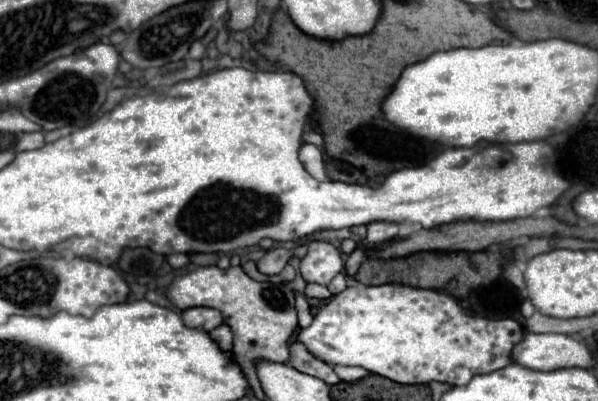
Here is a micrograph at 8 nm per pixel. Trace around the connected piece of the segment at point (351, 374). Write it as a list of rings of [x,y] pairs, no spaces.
[[[336,366],[336,374],[340,380],[360,380],[368,372],[364,368],[348,368],[348,366]]]

